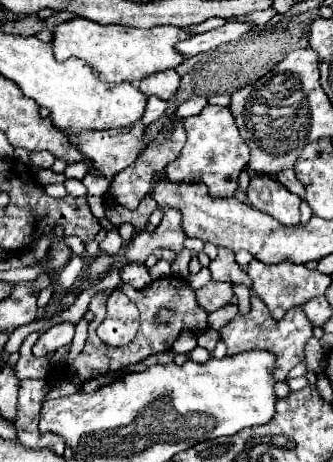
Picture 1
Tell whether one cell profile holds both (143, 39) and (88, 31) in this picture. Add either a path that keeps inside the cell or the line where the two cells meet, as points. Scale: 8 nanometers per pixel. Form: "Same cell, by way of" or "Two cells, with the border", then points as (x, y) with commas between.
Same cell, by way of (119, 50), (88, 46), (86, 33)

